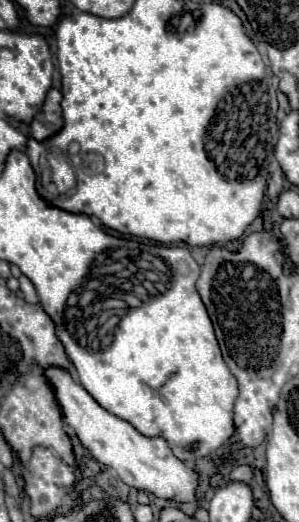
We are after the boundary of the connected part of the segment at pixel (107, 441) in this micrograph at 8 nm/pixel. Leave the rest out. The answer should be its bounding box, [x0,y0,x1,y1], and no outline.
[44,366,198,502]

